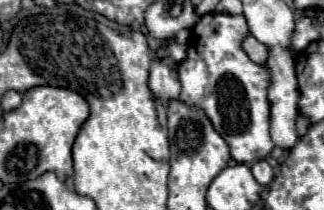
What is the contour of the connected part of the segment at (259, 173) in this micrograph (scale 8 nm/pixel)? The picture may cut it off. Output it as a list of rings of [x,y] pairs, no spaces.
[[[257,160],[253,166],[251,166],[251,172],[255,176],[255,180],[263,186],[267,186],[273,178],[273,168],[267,164],[267,160]]]

